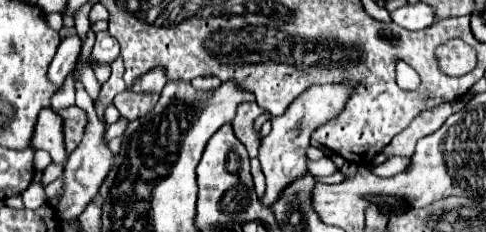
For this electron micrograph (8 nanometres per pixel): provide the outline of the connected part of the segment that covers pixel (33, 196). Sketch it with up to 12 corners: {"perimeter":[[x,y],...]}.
{"perimeter":[[32,185],[22,193],[24,207],[38,209],[46,201],[44,187]]}

